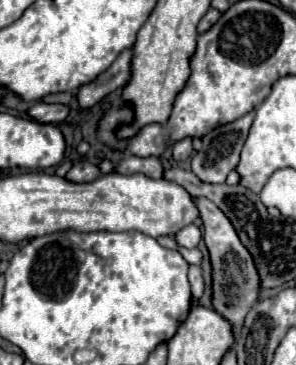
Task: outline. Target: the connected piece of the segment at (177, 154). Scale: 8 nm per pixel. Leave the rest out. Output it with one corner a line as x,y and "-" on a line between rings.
185,138
185,140
179,140
175,146
173,146
173,158
177,162
181,160
187,160
189,156
193,154
193,146
191,146
191,138

